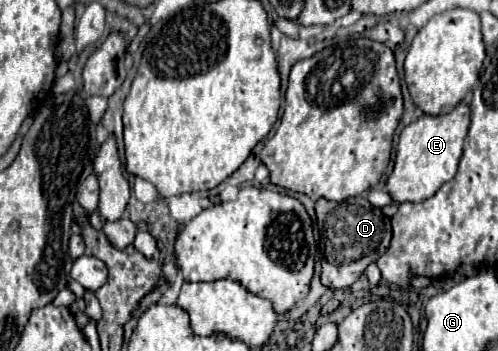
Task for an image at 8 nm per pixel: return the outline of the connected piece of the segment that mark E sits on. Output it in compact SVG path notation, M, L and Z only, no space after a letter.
M460 102L452 112L442 116L430 116L424 114L416 122L408 124L398 140L398 154L394 170L388 178L388 192L390 196L402 204L402 202L422 202L436 194L436 190L450 182L458 172L458 162L464 152L464 140L468 136L470 128L470 106L466 102Z

